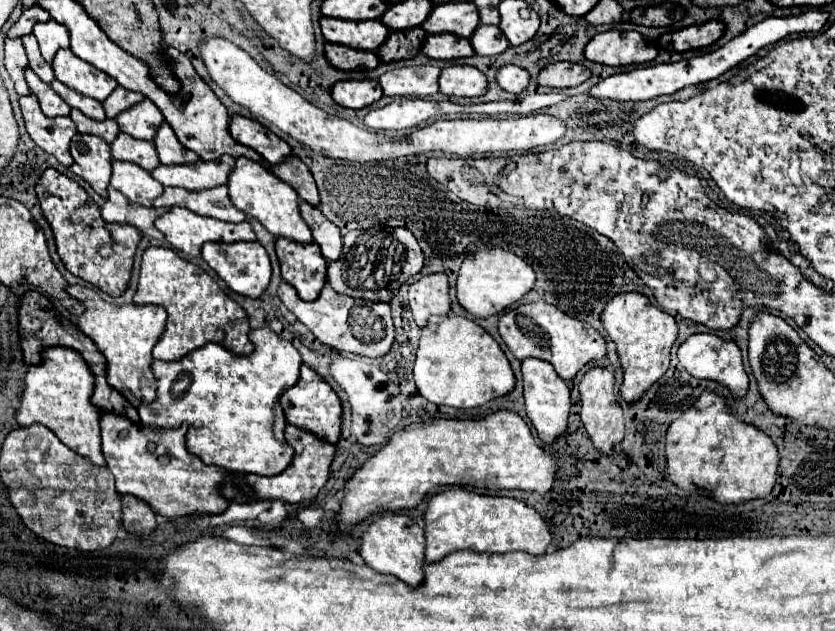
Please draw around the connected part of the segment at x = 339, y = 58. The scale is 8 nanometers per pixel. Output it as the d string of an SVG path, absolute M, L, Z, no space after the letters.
M325 44L325 56L331 62L331 66L337 66L339 70L359 70L359 68L377 68L379 56L375 52L367 50L355 50L341 44Z

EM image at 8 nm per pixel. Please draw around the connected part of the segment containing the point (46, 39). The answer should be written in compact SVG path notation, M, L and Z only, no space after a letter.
M55 20L35 24L33 34L35 34L41 54L47 62L53 62L53 56L57 50L69 48L69 32L67 32L67 28L63 28L63 24L59 24Z

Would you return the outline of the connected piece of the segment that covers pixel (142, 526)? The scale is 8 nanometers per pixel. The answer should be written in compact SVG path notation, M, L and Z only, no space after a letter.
M123 496L123 528L131 534L149 534L157 528L153 508L135 496Z

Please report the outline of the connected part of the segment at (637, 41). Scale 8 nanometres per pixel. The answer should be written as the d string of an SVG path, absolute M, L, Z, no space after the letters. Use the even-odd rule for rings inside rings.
M609 30L595 34L585 46L585 58L607 66L629 66L651 62L657 56L657 46L639 32Z

